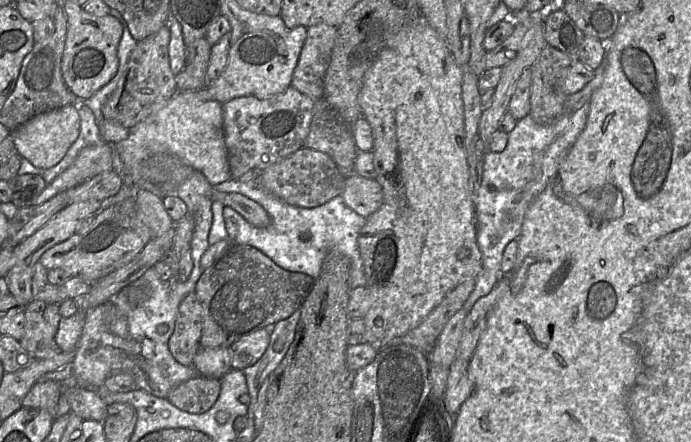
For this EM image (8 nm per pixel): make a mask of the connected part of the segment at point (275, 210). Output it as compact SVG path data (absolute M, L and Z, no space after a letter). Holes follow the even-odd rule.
M230 178L217 184L213 189L224 193L242 194L259 203L271 218L271 224L268 227L259 228L249 223L233 208L224 206L223 217L228 239L232 243L253 246L283 269L310 275L315 280L319 277L323 262L328 254L342 254L350 261L348 279L350 290L359 286L366 286L364 265L358 246L358 236L366 224L367 218L349 208L341 196L336 196L317 207L303 208L290 205L269 193L259 185L257 179L240 182ZM301 234L309 234L310 239L303 241Z

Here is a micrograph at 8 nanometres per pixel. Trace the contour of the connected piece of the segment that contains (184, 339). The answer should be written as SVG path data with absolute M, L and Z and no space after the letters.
M195 292L186 295L178 307L175 328L168 346L173 357L182 365L192 366L200 349L202 307Z

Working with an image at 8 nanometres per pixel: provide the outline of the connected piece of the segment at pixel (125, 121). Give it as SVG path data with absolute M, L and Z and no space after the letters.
M166 24L157 32L136 43L129 55L123 77L102 105L104 119L117 121L121 125L131 128L159 110L177 93L176 75L173 74L169 63L169 41L170 30L169 25Z

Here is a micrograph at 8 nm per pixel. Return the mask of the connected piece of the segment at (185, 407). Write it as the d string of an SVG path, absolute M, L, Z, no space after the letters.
M197 375L177 385L167 399L182 411L203 414L212 408L220 391L220 379Z

